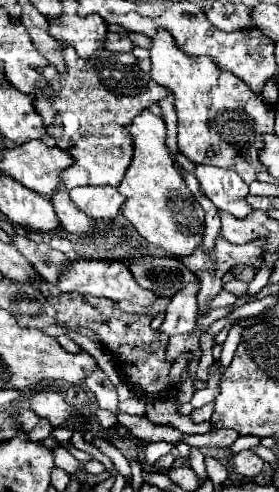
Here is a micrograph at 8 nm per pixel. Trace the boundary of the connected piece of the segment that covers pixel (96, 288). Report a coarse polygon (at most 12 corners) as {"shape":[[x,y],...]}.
{"shape":[[78,260],[58,280],[62,292],[138,306],[156,294],[122,262]]}

